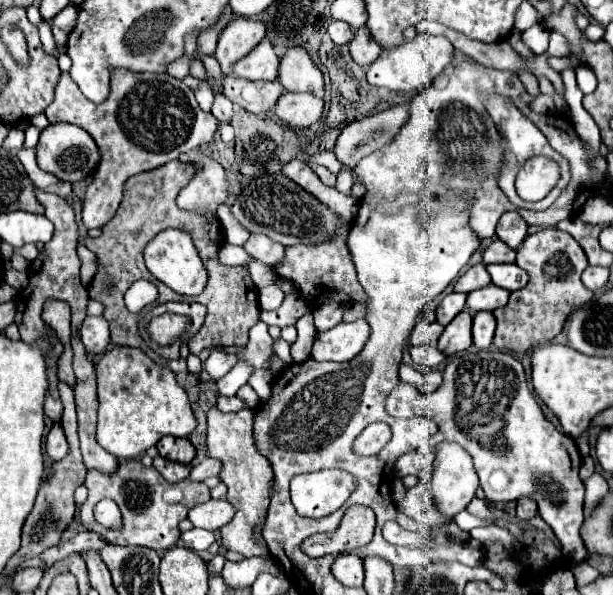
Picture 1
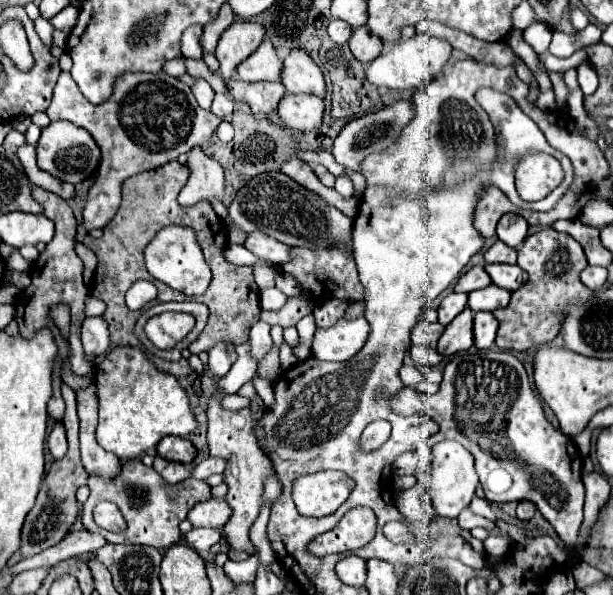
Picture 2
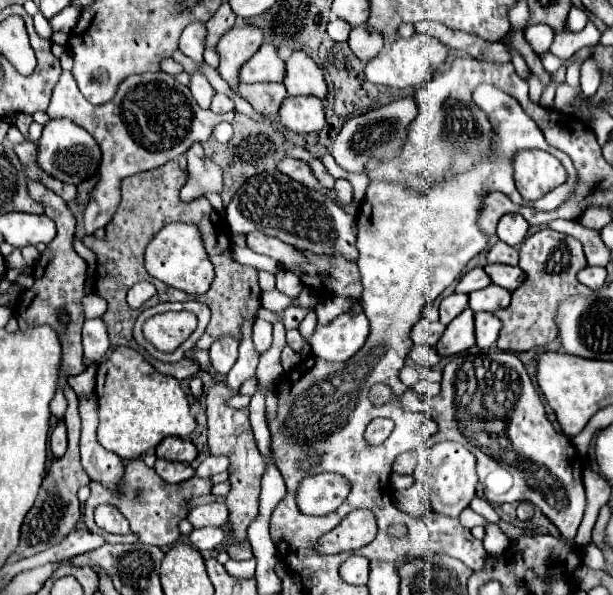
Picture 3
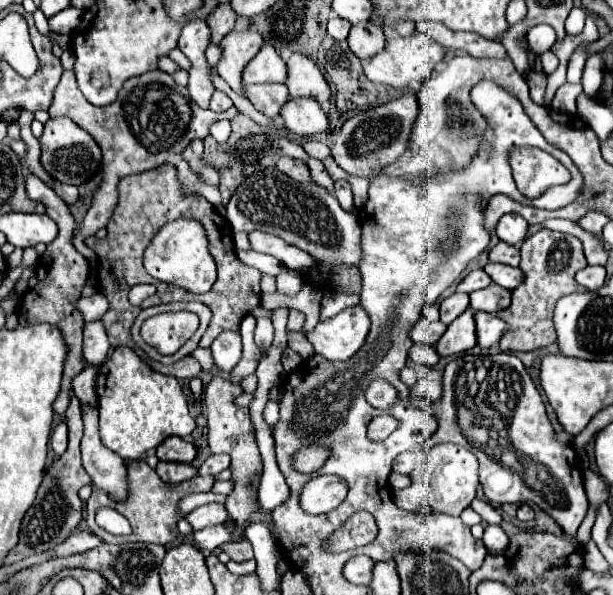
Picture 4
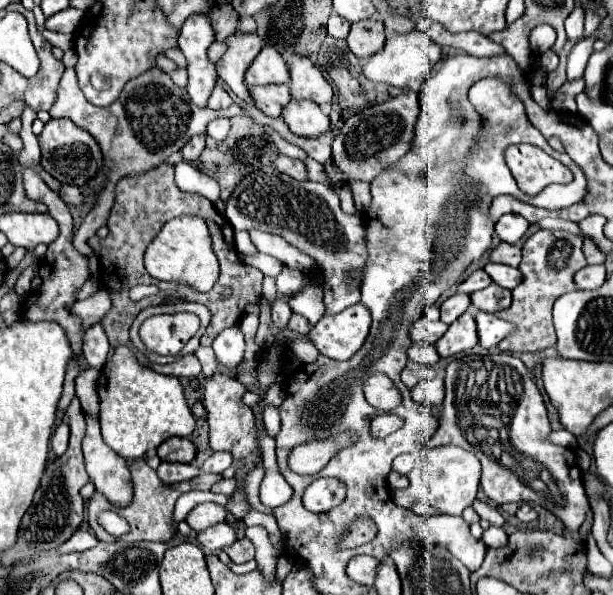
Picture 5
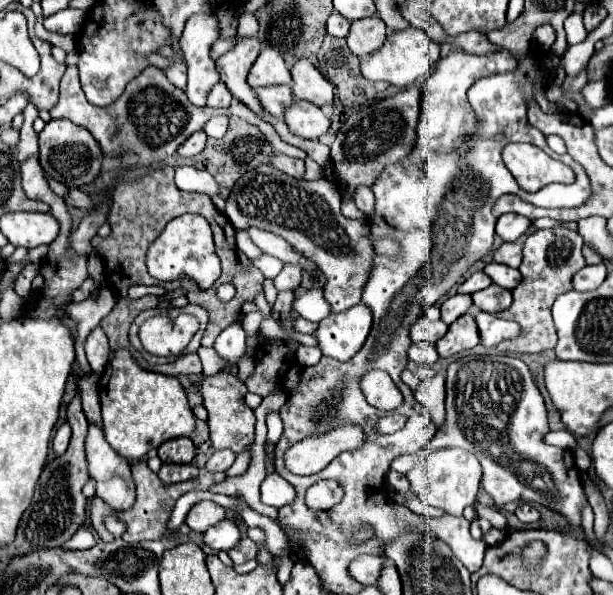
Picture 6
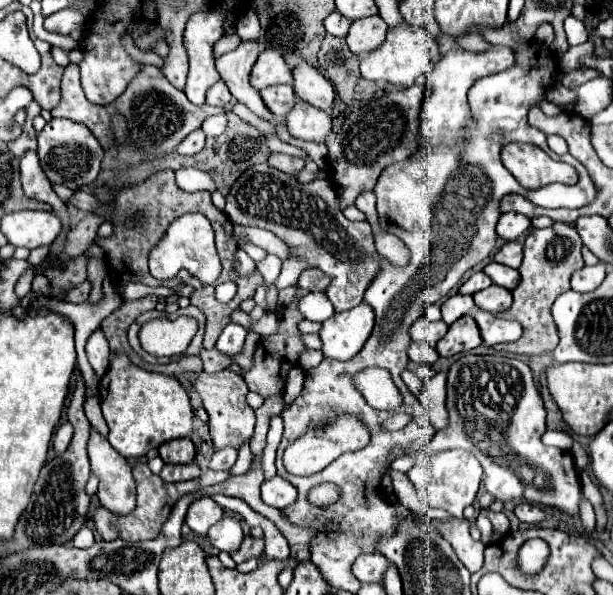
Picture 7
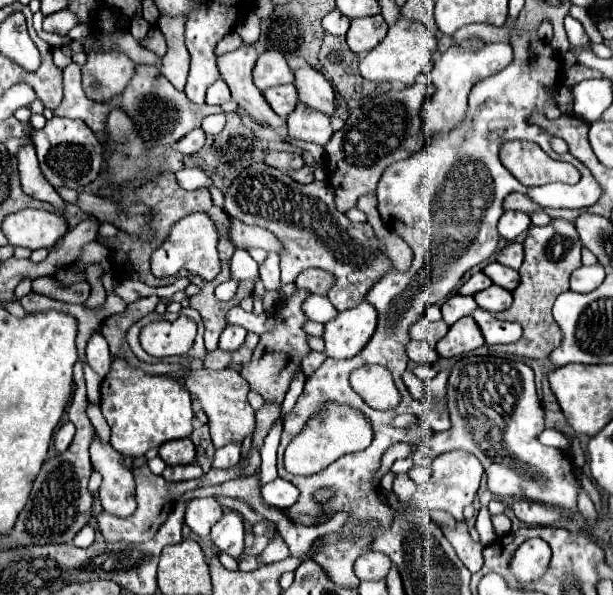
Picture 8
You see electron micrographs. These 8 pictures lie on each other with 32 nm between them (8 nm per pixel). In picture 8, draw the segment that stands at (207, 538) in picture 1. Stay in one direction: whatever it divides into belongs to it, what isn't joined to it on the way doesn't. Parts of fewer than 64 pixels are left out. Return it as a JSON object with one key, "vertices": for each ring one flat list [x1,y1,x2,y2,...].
{"vertices":[[226,510,218,524,210,530,212,544,220,550,236,558,244,548,244,520,238,512]]}

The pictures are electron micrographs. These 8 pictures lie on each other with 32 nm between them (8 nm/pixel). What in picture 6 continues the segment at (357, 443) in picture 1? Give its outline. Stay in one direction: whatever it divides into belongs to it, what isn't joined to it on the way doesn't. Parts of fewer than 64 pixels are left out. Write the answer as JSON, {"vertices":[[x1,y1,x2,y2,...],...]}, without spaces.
{"vertices":[[388,414,388,416,378,418,378,422,374,424,374,430,380,432,380,434,390,434,390,432,402,428,402,426,404,426,404,416,400,416,400,414]]}

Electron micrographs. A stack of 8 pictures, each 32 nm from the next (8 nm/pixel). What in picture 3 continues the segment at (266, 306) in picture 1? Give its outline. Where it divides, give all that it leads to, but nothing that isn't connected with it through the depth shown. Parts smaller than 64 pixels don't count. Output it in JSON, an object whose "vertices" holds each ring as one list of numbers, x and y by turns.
{"vertices":[[270,290,270,292,262,292,262,308,266,310,282,310,288,304,292,304,292,298,284,296,278,290]]}

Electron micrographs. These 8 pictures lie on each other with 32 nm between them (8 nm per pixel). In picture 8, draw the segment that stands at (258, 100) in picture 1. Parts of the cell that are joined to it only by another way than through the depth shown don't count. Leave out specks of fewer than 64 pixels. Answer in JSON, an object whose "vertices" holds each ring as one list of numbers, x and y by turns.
{"vertices":[[284,84,284,86,274,86,274,88,266,88,262,92,262,96,266,98,266,102,270,104,270,108,280,116,286,118,292,108,298,104,298,96,296,96,296,88,294,84]]}

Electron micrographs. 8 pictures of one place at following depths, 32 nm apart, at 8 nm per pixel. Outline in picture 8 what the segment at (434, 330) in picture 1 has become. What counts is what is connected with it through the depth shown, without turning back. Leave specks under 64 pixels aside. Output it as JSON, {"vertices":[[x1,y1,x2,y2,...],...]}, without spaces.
{"vertices":[[426,316,418,318,412,326,410,326,410,338,412,340,422,340,432,344,432,348,436,348,438,340,444,338,444,334,448,332,448,324,444,320,440,322,432,322]]}

